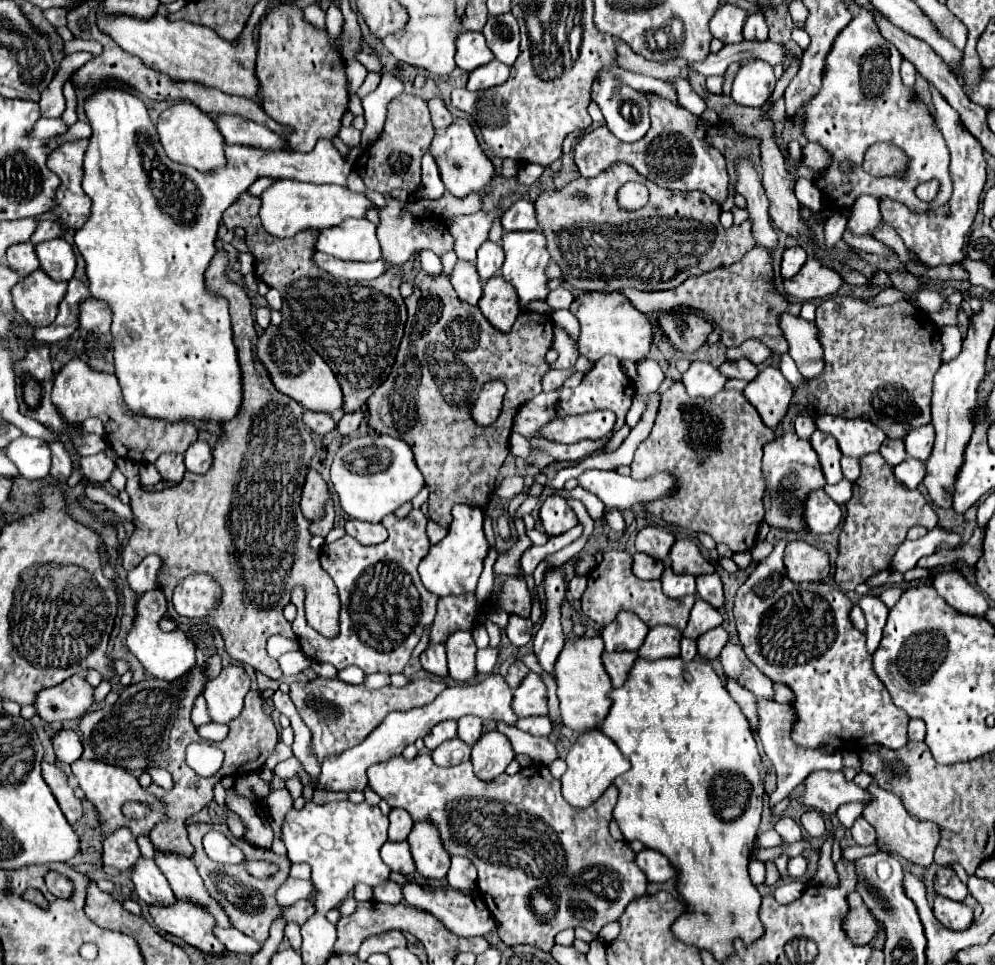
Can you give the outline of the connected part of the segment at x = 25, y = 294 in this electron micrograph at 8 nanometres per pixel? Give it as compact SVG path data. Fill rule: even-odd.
M35 270L13 288L13 304L33 328L41 328L55 320L55 314L59 312L59 300L63 300L65 294L67 282L55 282L43 270Z

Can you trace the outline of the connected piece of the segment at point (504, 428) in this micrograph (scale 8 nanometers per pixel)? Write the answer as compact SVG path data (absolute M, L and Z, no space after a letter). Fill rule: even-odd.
M423 270L415 276L413 294L405 300L409 320L405 324L405 336L401 340L397 360L389 378L375 390L367 402L369 428L379 434L397 436L405 440L417 460L417 466L429 486L429 518L439 526L447 528L451 524L451 508L455 504L485 506L495 490L495 480L499 468L507 458L507 444L513 430L513 418L517 410L541 392L541 378L549 370L545 354L553 344L553 320L547 314L537 314L525 310L511 332L503 334L495 330L477 306L459 300L453 290L449 276L427 276ZM489 380L501 380L507 386L505 406L501 416L491 426L479 426L469 416L471 390L481 388Z

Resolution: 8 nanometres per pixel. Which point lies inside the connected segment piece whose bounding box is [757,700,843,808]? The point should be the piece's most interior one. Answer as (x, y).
(792, 763)

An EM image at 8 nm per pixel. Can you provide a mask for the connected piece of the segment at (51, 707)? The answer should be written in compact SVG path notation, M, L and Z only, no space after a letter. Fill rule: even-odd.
M71 676L59 686L45 688L35 698L37 714L45 722L63 722L81 718L93 704L93 688L81 676Z

